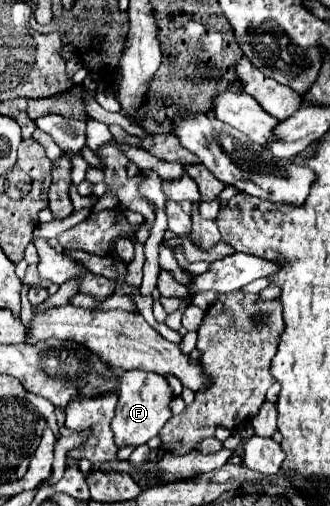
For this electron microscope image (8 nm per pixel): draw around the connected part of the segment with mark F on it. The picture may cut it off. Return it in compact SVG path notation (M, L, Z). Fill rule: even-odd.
M131 369L121 375L121 389L119 389L119 403L115 409L115 417L111 423L111 429L115 433L115 443L119 447L125 445L143 445L151 437L159 433L159 429L167 423L171 417L169 403L173 399L173 391L169 387L169 381L161 375L141 371L141 369Z

